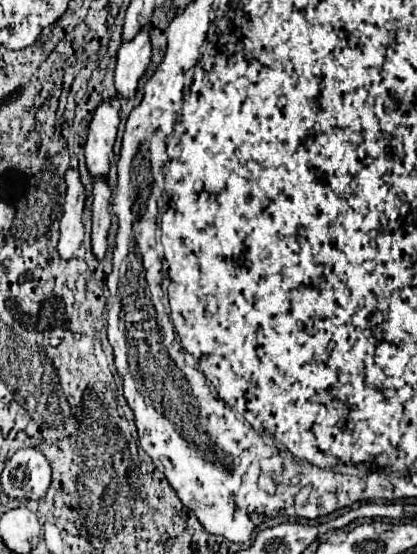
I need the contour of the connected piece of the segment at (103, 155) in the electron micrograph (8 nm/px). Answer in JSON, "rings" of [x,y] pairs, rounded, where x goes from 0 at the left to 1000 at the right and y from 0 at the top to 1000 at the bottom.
{"rings":[[[252,177],[223,206],[213,224],[213,249],[204,260],[204,285],[218,318],[257,318],[261,278],[276,260],[285,227],[285,195],[271,191],[266,177]]]}

